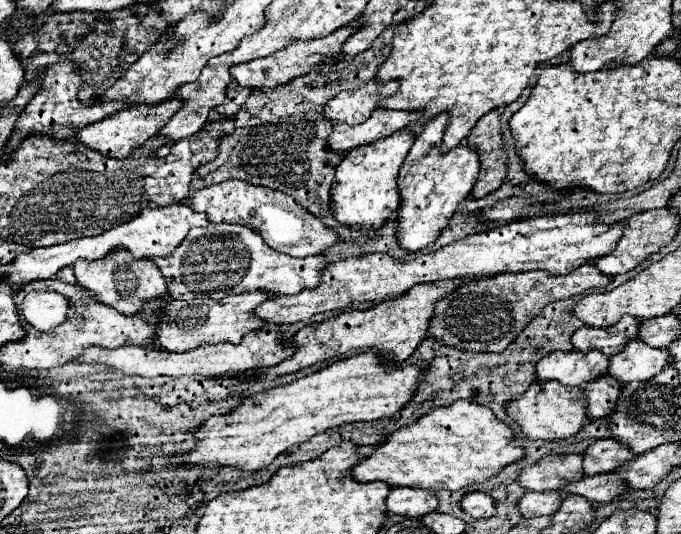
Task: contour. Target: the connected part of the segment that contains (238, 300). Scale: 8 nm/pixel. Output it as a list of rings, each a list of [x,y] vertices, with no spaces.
[[[253,291],[253,293],[241,293],[241,295],[227,295],[219,301],[213,301],[209,297],[205,299],[193,299],[193,301],[173,301],[169,299],[163,315],[159,317],[159,327],[155,337],[151,337],[153,345],[167,351],[189,351],[205,343],[239,343],[247,333],[259,331],[265,327],[265,321],[261,321],[253,309],[267,301],[271,295],[265,291]]]

